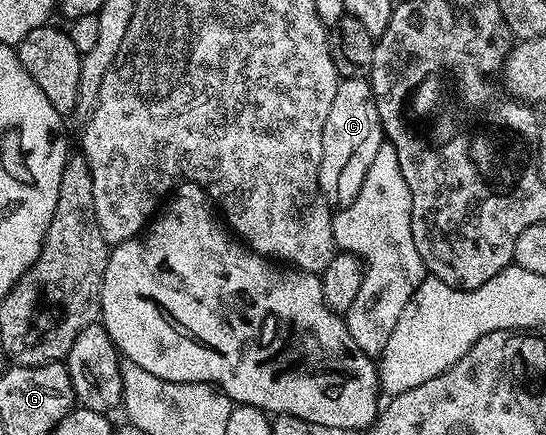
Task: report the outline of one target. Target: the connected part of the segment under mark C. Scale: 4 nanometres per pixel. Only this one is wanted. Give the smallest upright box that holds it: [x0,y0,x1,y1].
[317,78,386,208]

